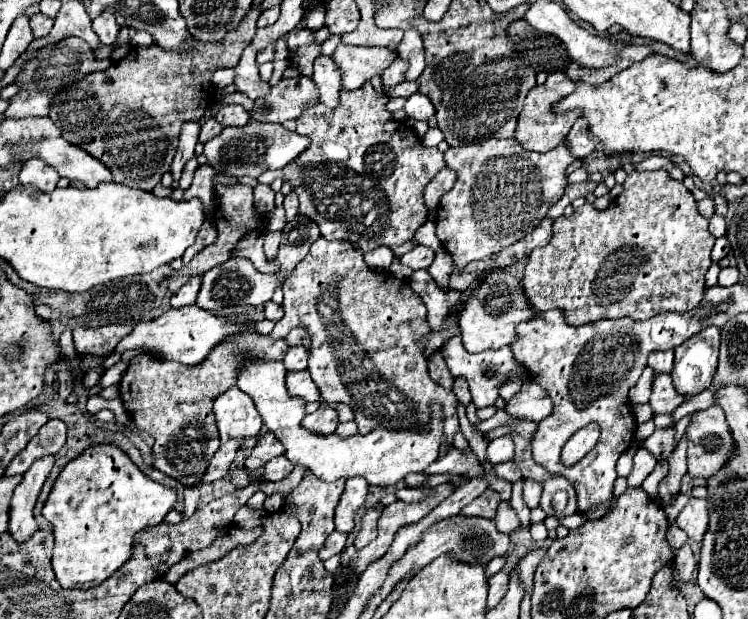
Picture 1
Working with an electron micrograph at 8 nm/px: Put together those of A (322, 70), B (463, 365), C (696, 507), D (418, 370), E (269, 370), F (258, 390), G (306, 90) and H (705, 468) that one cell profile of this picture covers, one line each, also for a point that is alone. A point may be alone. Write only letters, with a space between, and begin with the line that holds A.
A
B
C
D
E F
G
H

